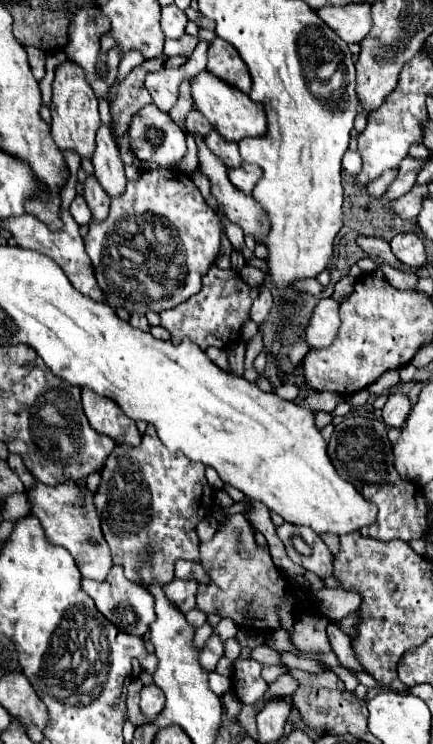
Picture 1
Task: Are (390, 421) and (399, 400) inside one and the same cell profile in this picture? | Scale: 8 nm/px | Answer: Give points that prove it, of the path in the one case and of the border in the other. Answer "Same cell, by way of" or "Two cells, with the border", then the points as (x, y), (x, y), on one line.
Same cell, by way of (397, 411)

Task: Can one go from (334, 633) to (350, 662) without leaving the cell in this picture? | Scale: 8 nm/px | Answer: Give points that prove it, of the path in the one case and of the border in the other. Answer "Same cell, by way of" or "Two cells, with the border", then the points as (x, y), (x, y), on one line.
Same cell, by way of (343, 648)

